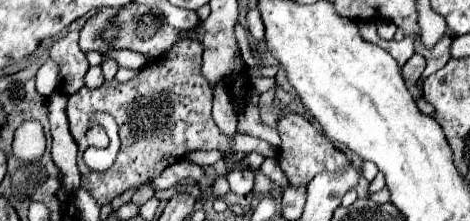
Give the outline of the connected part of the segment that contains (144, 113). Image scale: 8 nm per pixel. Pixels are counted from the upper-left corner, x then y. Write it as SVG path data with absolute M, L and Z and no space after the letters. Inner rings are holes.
M184 39L178 41L172 49L168 49L164 55L148 61L140 73L120 83L116 79L104 81L98 89L82 87L82 91L68 97L68 121L72 137L78 145L78 169L84 177L84 187L100 205L110 203L114 197L122 195L124 191L154 181L168 165L176 163L178 159L184 159L188 153L202 149L218 149L222 153L226 151L258 151L264 157L274 157L276 147L270 143L236 133L232 137L226 137L218 125L212 119L212 87L208 79L200 73L202 67L202 43L196 39ZM94 111L104 111L116 117L116 123L120 127L120 151L114 161L114 165L108 171L92 171L82 161L82 133L86 133L88 117Z

